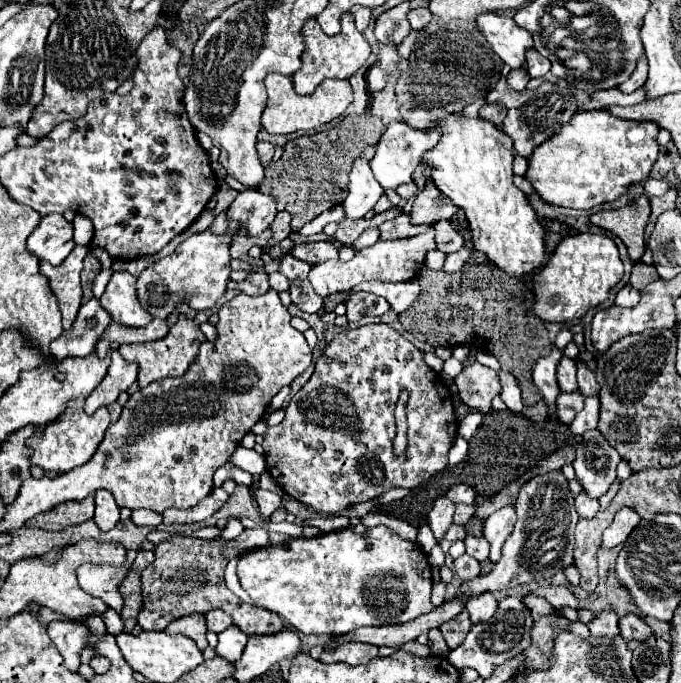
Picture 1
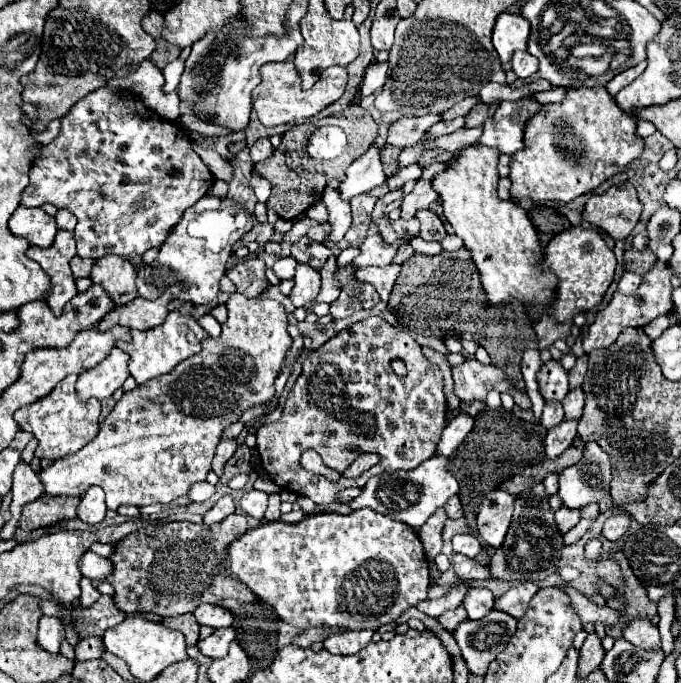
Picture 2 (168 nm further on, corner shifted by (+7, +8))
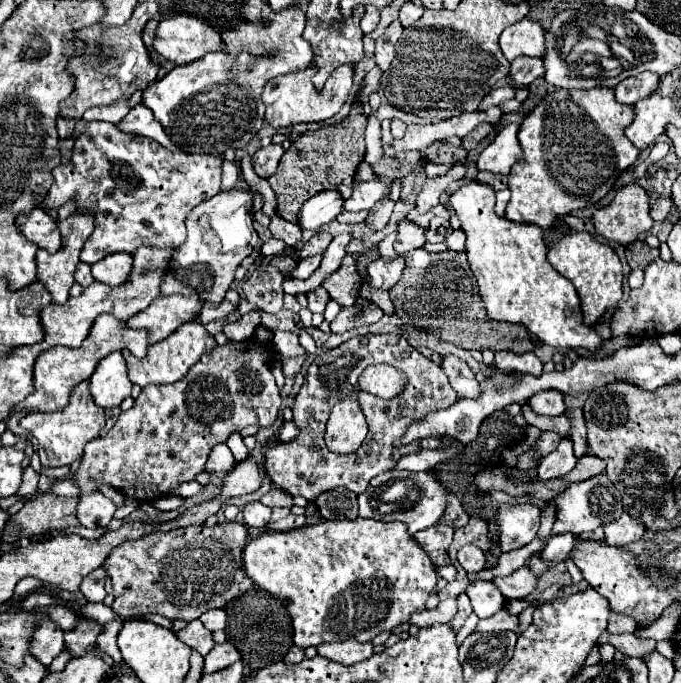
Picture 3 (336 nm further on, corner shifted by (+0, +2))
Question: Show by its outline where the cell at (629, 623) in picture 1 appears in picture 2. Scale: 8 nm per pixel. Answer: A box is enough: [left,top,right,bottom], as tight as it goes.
[624,619,660,649]

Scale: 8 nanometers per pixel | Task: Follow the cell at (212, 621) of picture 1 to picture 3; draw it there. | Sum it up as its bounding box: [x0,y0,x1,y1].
[201,609,227,631]

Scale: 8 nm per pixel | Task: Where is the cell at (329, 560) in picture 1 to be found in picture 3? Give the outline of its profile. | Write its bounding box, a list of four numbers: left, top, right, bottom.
[243,519,437,649]

